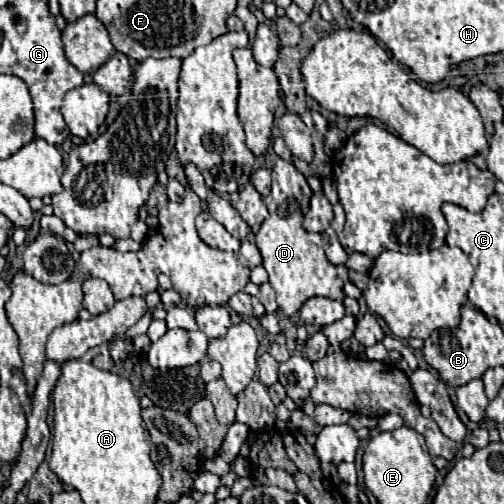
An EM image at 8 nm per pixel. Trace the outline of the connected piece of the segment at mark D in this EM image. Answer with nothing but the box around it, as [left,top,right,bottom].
[257,158,349,316]

